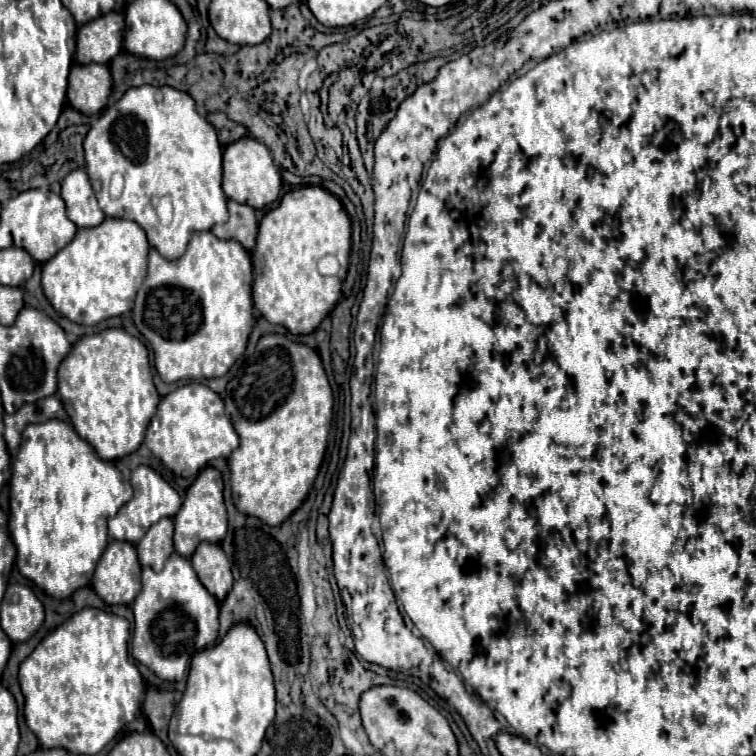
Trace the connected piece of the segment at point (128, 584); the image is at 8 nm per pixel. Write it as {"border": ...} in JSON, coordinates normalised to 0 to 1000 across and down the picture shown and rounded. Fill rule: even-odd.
{"border":[[[149,714],[128,746],[120,775],[136,796],[171,802],[184,786],[184,762],[187,746],[179,722]]]}

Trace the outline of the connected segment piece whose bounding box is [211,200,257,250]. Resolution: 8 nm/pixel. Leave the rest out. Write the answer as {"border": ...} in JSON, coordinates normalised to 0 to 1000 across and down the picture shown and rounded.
{"border":[[[300,267],[303,291],[292,299],[284,299],[279,307],[292,317],[313,317],[324,331],[335,331],[340,315],[340,288],[337,278],[327,270]]]}

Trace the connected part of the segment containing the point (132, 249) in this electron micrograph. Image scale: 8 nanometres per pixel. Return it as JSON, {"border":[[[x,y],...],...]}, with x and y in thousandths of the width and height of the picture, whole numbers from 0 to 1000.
{"border":[[[139,288],[126,302],[107,302],[83,331],[57,349],[60,394],[78,415],[110,431],[160,418],[176,407],[179,389],[192,370],[197,328],[189,302],[171,291]]]}

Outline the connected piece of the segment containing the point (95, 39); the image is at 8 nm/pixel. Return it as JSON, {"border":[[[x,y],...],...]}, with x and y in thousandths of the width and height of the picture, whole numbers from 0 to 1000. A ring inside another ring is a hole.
{"border":[[[144,16],[104,34],[99,79],[104,85],[144,85],[160,69],[163,42],[165,24],[157,16]]]}

